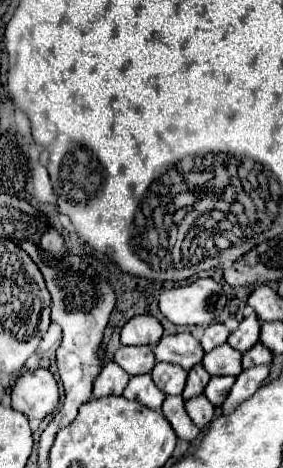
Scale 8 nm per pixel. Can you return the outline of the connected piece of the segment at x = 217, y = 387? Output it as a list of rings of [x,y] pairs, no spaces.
[[[211,377],[211,381],[205,387],[205,395],[213,405],[223,405],[227,399],[231,387],[235,383],[235,377]]]

